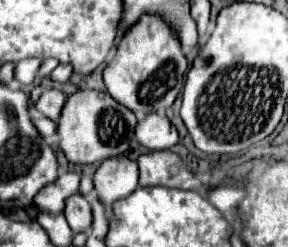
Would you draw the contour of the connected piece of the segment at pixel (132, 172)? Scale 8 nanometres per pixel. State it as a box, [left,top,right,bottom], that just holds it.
[94,156,138,220]

